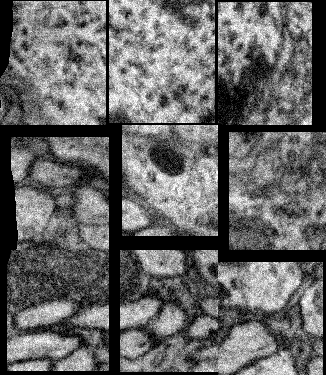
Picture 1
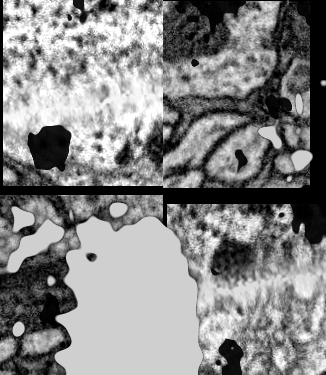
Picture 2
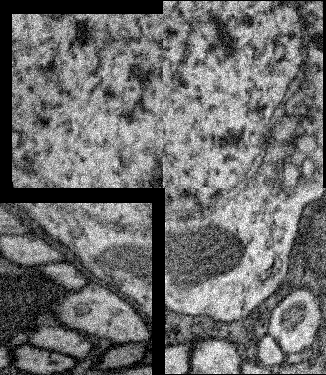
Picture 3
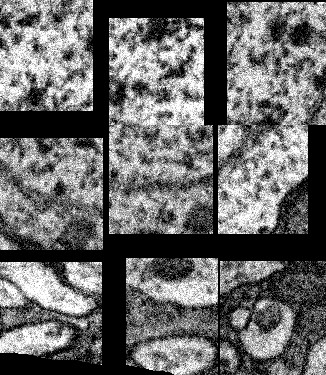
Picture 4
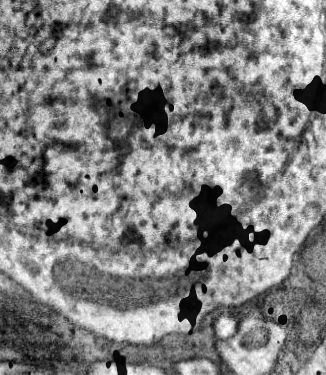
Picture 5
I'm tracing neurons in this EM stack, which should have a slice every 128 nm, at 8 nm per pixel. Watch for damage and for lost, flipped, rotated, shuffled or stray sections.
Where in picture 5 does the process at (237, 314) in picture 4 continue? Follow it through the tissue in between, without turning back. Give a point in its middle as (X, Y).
(226, 327)

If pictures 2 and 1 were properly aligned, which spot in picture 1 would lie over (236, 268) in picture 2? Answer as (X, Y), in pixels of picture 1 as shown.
(272, 79)

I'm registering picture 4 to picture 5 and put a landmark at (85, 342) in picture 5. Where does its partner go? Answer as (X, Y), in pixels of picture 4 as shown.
(76, 316)

